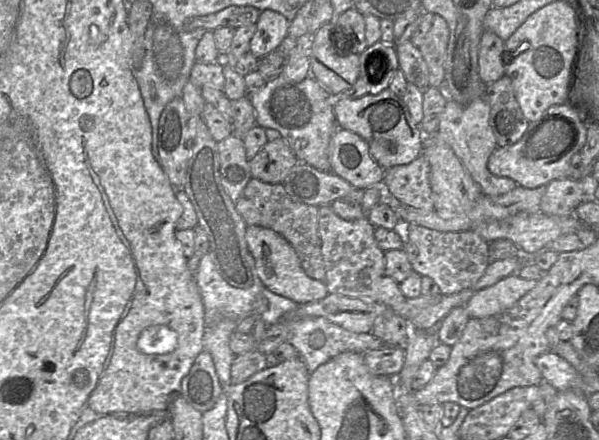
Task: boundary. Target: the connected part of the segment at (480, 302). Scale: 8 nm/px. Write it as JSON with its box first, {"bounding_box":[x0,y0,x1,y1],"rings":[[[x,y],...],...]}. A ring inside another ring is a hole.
{"bounding_box":[465,274,538,318],"rings":[[[518,274],[510,275],[493,286],[475,293],[465,304],[470,318],[485,318],[513,307],[532,290],[538,280],[526,280]]]}

